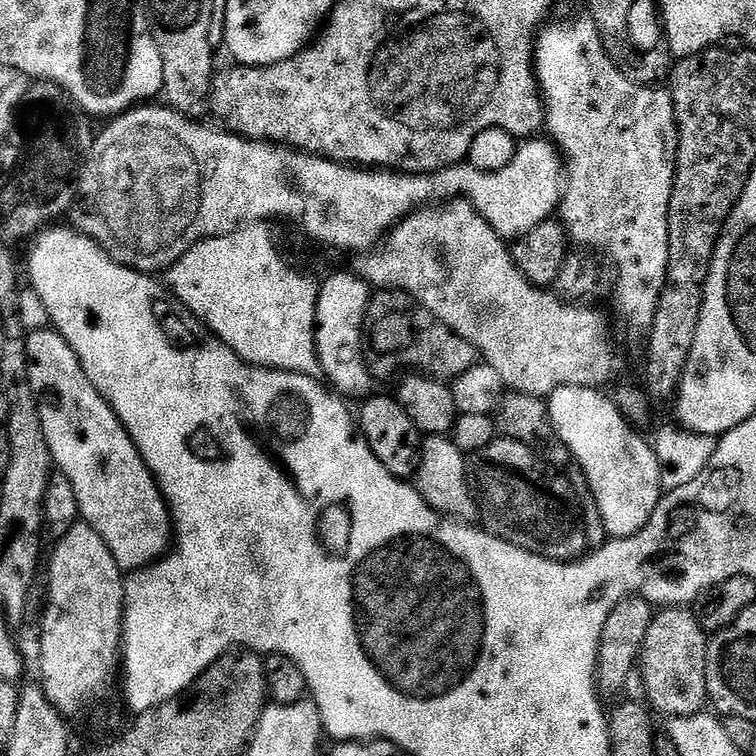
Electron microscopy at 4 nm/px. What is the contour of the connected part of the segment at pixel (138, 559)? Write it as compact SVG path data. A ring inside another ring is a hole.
M36 330L27 337L28 342L28 384L36 398L38 418L42 422L42 434L48 443L52 463L74 488L74 498L78 498L80 520L106 542L106 546L121 573L131 574L149 564L156 563L169 551L174 540L172 517L168 503L160 493L160 488L151 470L141 458L140 452L128 436L128 431L120 425L111 406L100 397L96 388L86 378L74 350L55 330Z

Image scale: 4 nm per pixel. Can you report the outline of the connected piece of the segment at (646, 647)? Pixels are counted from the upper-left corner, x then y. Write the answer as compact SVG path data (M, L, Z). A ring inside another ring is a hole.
M672 610L676 612L659 612L653 615L650 626L644 635L644 641L640 647L640 655L638 657L638 676L640 672L640 680L644 683L644 692L648 695L648 704L656 712L661 712L667 718L679 718L682 716L691 716L697 710L696 696L692 693L692 683L698 680L698 644L692 641L692 628L694 632L694 624L691 619L688 620L683 616L683 611Z

